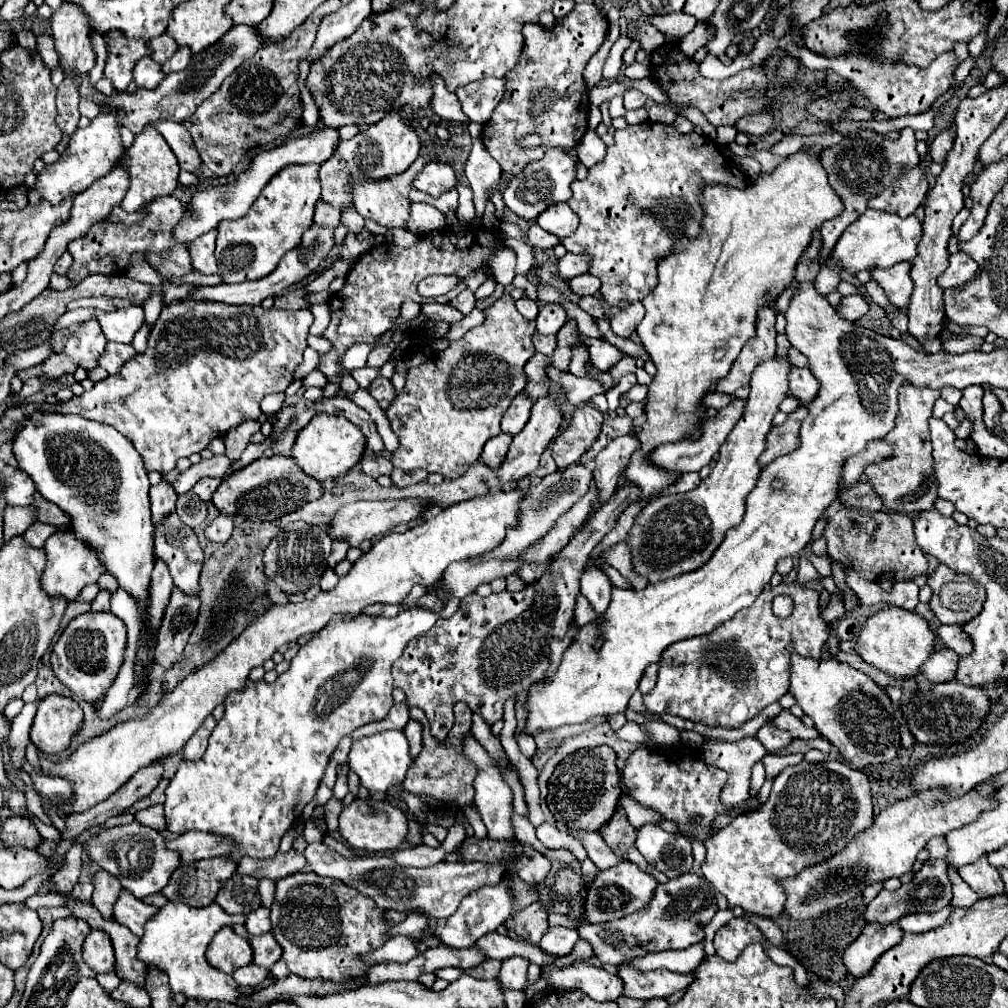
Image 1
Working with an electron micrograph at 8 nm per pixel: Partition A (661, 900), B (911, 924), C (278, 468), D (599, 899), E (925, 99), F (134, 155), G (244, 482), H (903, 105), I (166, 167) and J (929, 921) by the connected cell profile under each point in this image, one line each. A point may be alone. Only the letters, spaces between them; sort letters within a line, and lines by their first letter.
A
B J
C G
D
E H
F I

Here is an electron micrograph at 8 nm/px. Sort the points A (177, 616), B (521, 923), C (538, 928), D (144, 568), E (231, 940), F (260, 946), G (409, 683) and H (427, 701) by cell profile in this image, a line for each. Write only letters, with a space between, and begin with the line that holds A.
A
B C
D
E
F
G H

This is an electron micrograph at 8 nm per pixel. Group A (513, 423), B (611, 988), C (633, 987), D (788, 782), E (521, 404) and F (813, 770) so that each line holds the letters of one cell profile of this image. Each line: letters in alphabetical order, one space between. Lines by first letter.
A E
B
C
D F

